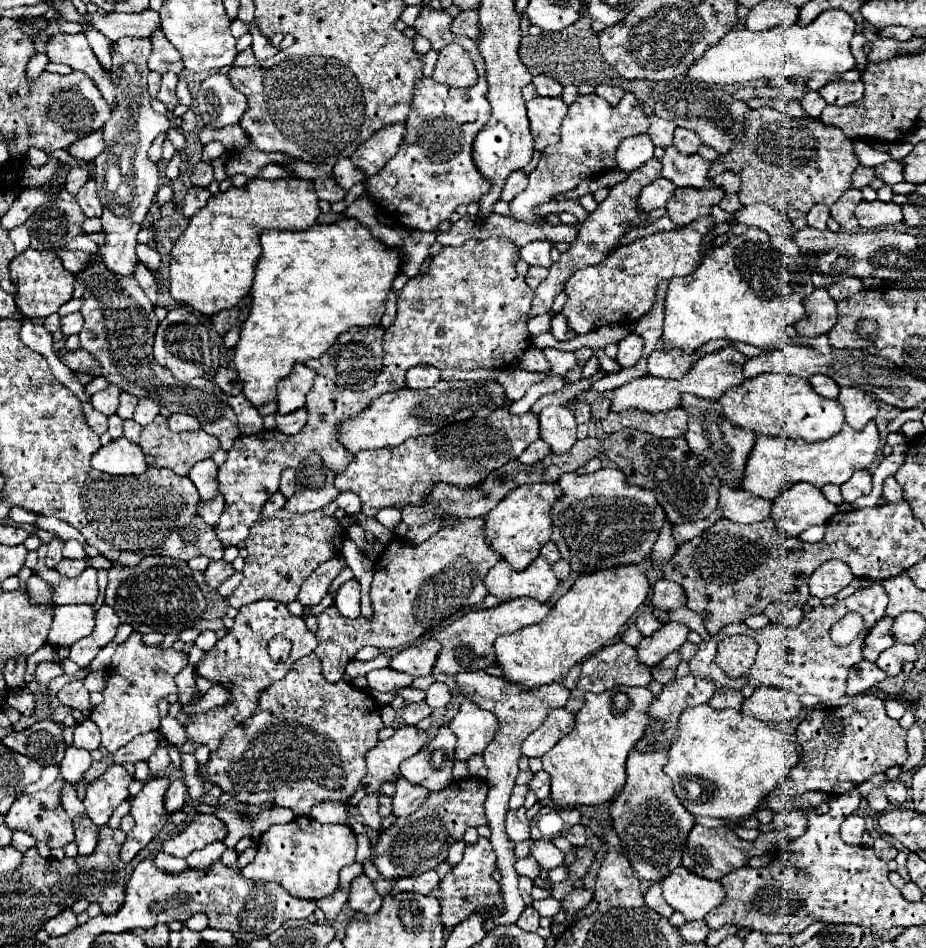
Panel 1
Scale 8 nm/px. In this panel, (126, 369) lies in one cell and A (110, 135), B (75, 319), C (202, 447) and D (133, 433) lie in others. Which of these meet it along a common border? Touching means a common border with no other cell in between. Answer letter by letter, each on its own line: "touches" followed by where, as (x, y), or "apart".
A: touches (109, 271)
B: touches (83, 322)
C: touches (212, 435)
D: apart

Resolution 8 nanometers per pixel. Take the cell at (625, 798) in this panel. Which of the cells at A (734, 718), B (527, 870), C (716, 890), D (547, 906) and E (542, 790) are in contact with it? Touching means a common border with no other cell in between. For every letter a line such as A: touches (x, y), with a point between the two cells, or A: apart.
A: touches (672, 787)
B: apart
C: touches (671, 873)
D: apart
E: apart

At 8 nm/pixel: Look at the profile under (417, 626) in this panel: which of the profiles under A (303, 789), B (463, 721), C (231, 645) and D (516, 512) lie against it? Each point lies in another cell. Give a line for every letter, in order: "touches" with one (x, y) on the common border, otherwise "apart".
A: touches (321, 670)
B: apart
C: touches (317, 642)
D: touches (488, 540)

